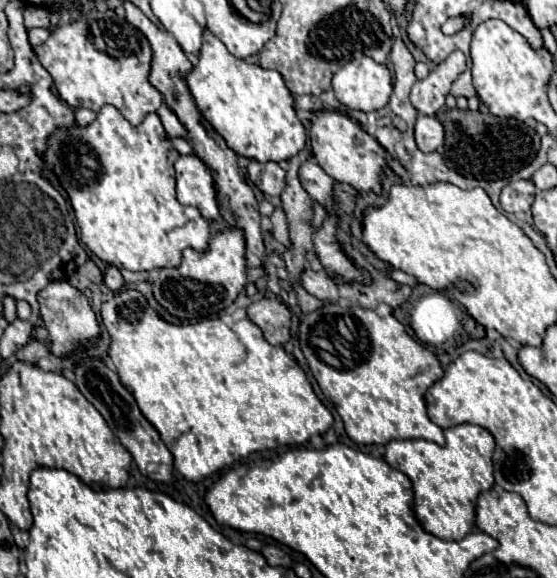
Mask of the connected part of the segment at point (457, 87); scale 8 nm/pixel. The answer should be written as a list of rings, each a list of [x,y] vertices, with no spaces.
[[[467,59],[467,69],[457,77],[457,81],[453,83],[453,87],[451,87],[451,95],[455,95],[455,97],[473,97],[475,95],[475,89],[473,89],[473,85],[471,85],[471,61]]]

